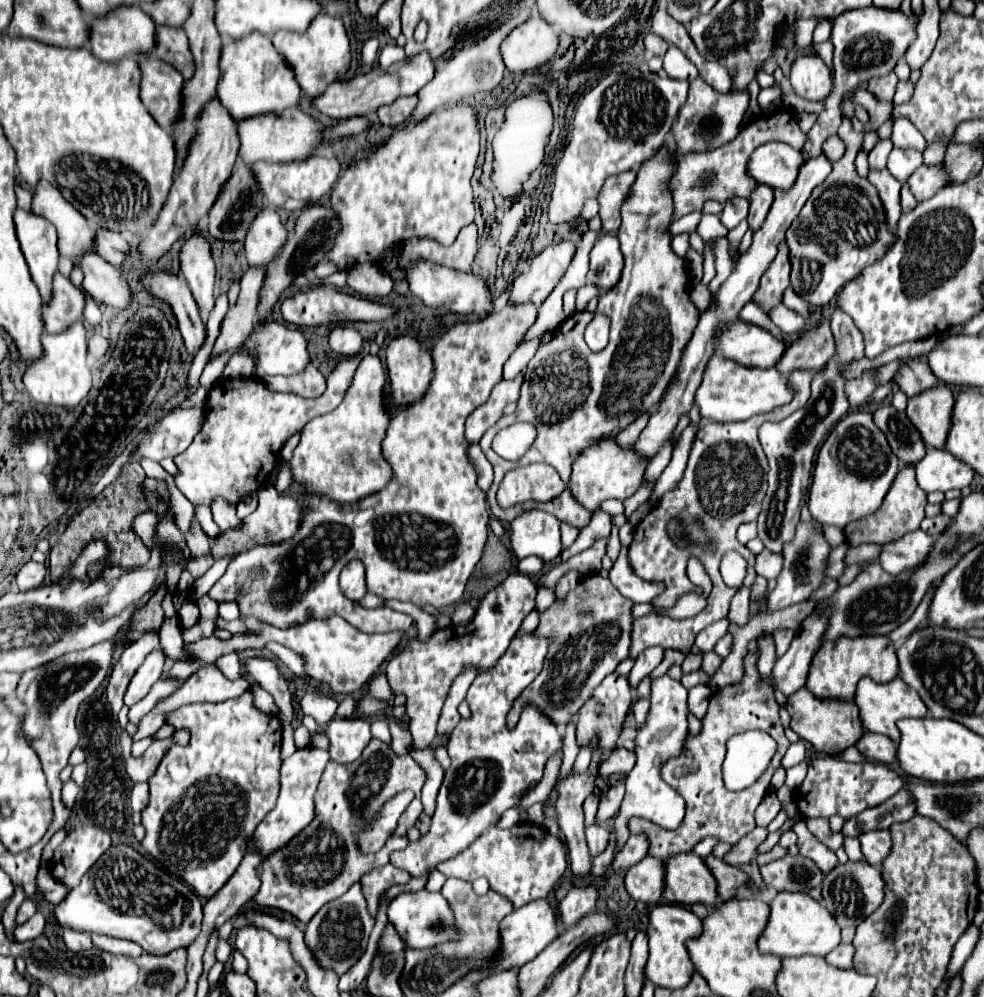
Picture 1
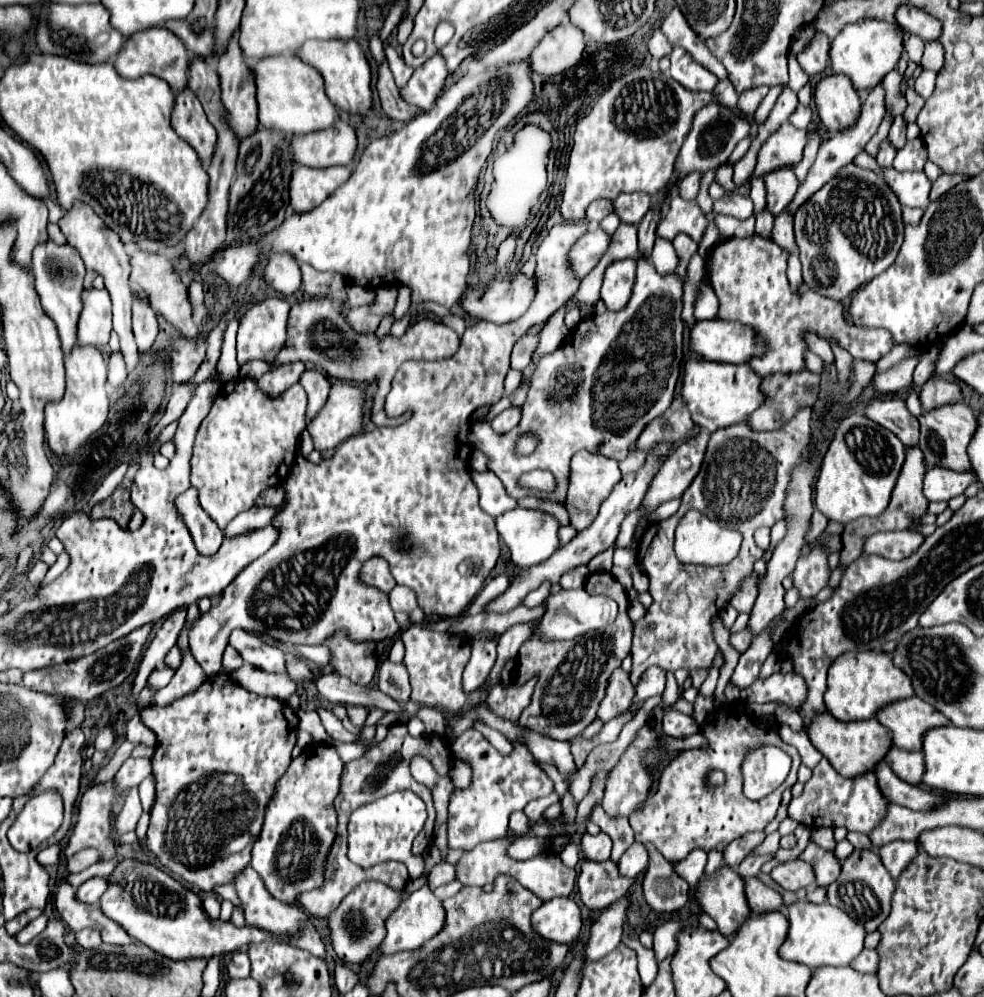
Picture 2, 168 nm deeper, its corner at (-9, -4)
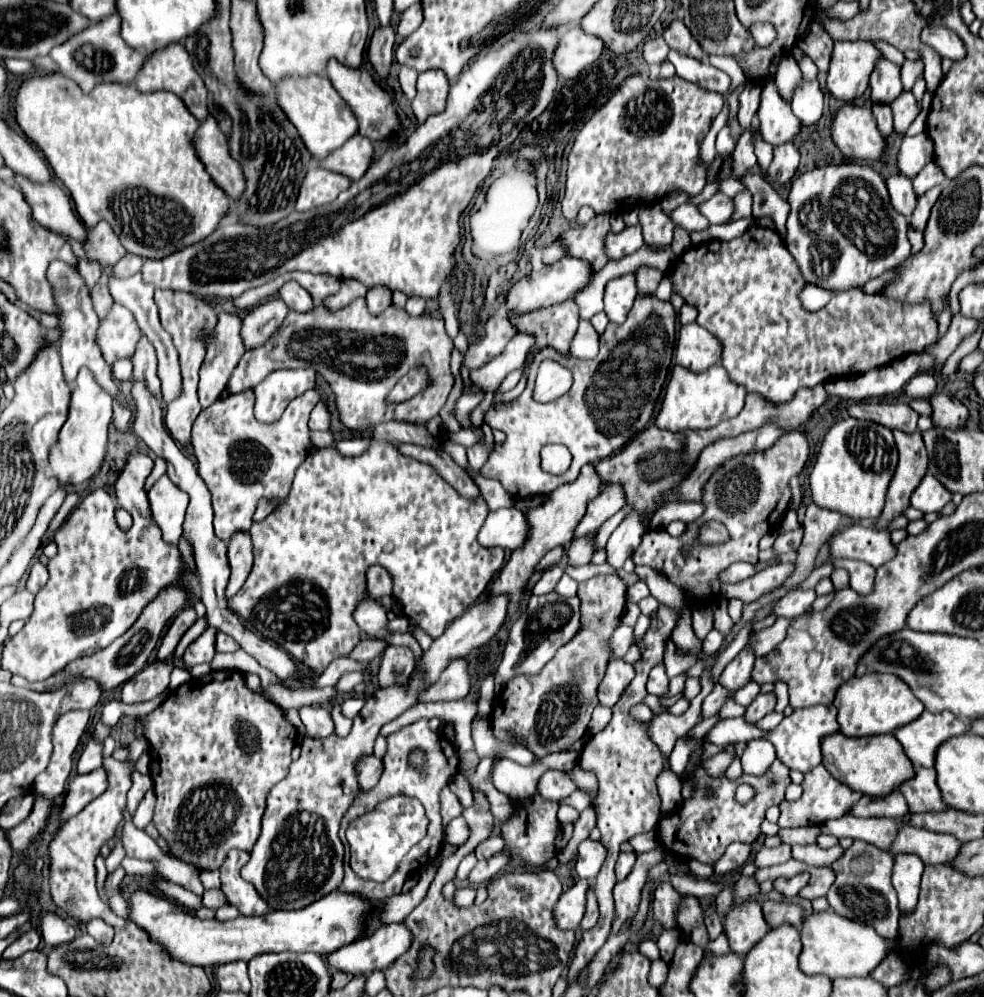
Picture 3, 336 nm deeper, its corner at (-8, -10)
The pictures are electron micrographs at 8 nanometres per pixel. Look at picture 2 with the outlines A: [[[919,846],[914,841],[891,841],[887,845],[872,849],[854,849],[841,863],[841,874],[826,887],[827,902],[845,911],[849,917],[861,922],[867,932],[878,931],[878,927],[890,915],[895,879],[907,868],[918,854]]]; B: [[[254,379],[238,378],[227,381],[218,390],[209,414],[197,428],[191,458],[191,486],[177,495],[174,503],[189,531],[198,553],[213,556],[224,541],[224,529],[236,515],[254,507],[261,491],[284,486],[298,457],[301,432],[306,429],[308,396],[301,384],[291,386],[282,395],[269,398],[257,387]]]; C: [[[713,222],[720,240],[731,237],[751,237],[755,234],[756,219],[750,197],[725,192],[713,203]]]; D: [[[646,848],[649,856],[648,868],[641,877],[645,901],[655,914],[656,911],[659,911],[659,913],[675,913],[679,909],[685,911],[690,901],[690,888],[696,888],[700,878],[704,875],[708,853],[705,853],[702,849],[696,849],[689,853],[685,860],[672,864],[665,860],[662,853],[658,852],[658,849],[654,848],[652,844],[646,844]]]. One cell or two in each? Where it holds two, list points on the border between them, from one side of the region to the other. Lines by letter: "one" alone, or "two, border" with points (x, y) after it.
A: two, border (878, 850), (877, 852), (882, 864), (894, 879)
B: two, border (191, 486), (197, 490), (197, 500), (200, 506), (216, 525), (223, 530)
C: two, border (713, 215), (716, 213), (728, 214), (739, 219), (746, 218), (751, 214), (753, 215)
D: two, border (672, 864), (672, 868), (690, 887)

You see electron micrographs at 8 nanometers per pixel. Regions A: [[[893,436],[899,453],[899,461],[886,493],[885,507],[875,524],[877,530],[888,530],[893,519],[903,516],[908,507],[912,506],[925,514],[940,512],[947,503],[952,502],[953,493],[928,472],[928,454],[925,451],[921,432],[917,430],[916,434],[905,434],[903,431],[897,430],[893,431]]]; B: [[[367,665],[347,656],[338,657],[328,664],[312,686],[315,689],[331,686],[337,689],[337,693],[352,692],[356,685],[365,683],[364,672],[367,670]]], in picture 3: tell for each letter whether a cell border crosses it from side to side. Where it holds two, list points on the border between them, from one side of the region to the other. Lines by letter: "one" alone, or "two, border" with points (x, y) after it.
A: two, border (927, 471), (909, 499), (911, 505)
B: two, border (363, 674), (356, 670), (345, 673), (334, 686)

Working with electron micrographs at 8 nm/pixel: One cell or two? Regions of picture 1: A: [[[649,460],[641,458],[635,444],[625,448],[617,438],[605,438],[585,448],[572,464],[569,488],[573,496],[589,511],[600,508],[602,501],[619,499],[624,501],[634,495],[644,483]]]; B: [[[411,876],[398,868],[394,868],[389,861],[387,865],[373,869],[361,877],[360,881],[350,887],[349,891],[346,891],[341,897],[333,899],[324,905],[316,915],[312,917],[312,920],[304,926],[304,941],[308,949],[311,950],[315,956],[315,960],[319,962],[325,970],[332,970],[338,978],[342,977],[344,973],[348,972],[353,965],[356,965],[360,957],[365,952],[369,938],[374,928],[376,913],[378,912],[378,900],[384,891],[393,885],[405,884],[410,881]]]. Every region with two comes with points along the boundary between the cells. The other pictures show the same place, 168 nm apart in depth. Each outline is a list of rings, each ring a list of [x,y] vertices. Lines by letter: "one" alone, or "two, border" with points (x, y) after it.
A: one
B: two, border (359, 882), (361, 893), (366, 901), (366, 910), (374, 918)

